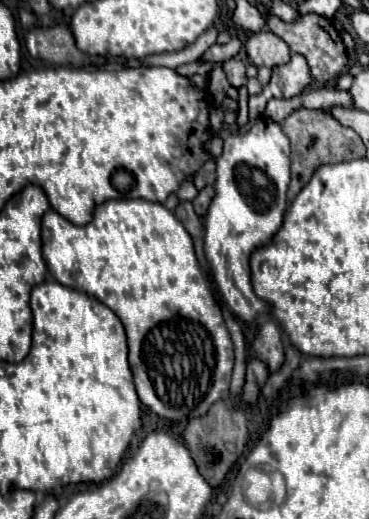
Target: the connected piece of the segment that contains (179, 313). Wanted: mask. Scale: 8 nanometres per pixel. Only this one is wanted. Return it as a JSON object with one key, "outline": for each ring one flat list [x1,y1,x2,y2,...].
{"outline":[[137,198,137,200,107,200,107,202,99,204,99,206,95,206,93,220,89,224,85,224,85,226,75,226,69,220,65,220,61,214,57,214,55,210,49,210,43,216,41,242,43,242,43,260,47,262,47,268,55,276,57,282,61,282,61,284,65,284,69,288,87,292,89,296,93,296,93,298,101,300,105,306,109,306,121,318,123,326,125,326,125,332,127,332,129,366,131,366,131,372,133,372,133,378,135,378,135,388,137,388,139,400,145,406,149,406,155,414,167,418,167,420,183,420,183,418,205,416,213,402,227,398,229,382,231,382,231,370,233,370,233,362,235,362,235,358,233,358,233,342,231,342,231,336,229,336,227,326,223,322,221,308,217,306,217,302,215,302,215,298,213,298,213,294,209,290,207,278,203,276,203,272,199,268,199,262,195,258,193,240,191,240,189,232,183,228,183,224,175,218,175,214,171,210,167,210,159,202,147,202,143,198]]}

